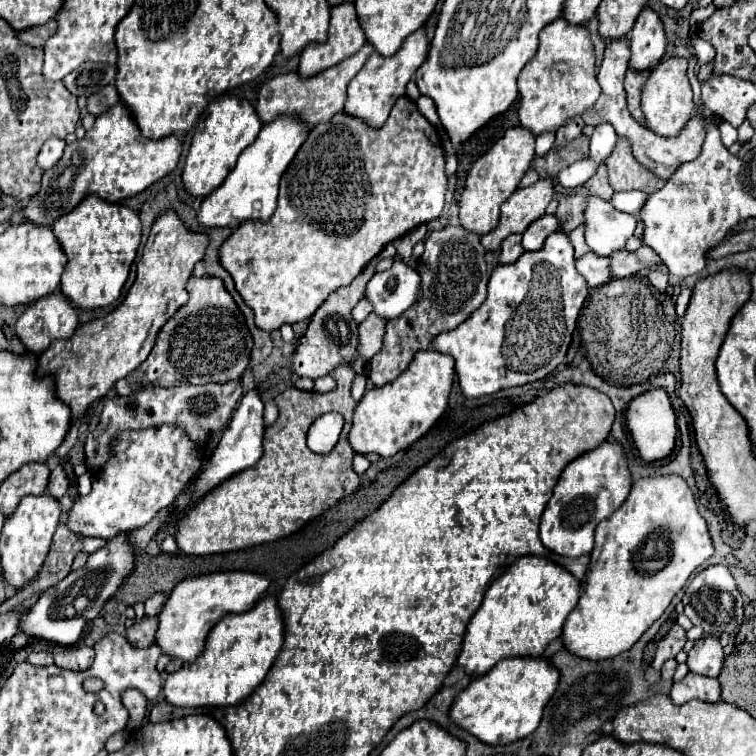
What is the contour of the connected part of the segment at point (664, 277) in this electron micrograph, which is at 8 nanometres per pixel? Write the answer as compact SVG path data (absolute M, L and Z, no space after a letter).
M662 270L650 272L650 274L648 274L648 280L650 280L650 284L652 284L658 292L666 292L666 288L668 288L668 274L666 274L666 272L662 272Z

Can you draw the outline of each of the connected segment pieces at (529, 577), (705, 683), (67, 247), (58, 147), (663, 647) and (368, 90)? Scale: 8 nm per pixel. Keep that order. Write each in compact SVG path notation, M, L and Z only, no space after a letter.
M538 556L516 560L486 590L480 610L466 626L456 666L466 674L482 676L496 662L514 656L542 656L544 648L562 634L566 616L580 596L580 582L564 568Z
M688 672L682 682L674 682L670 690L674 704L686 704L688 700L720 702L720 682L716 678L698 676Z
M98 196L84 198L72 212L52 226L68 258L60 290L78 310L100 310L114 304L128 280L140 244L140 218L124 204L110 204Z
M50 138L48 142L44 142L40 154L38 154L38 164L42 170L48 170L52 164L58 162L58 158L62 156L64 152L64 146L66 142L62 138Z
M674 624L672 630L658 642L658 650L656 650L652 666L656 670L660 670L668 658L674 658L684 648L684 644L686 644L686 630L678 624Z
M420 28L416 34L404 40L402 48L394 56L384 58L378 52L372 52L362 70L352 78L348 86L348 100L344 104L344 112L352 114L354 118L364 118L364 122L368 122L368 126L372 128L380 128L386 122L396 98L402 98L406 94L406 84L426 60L426 50L428 50L426 32L424 28Z

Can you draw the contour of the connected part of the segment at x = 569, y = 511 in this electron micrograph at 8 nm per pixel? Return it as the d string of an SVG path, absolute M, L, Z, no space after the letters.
M612 438L602 442L596 450L582 454L580 458L570 462L558 478L554 494L542 514L542 544L548 550L568 558L580 558L584 554L590 554L598 522L610 518L612 512L626 500L626 496L630 494L630 484L632 480L626 466L624 450Z

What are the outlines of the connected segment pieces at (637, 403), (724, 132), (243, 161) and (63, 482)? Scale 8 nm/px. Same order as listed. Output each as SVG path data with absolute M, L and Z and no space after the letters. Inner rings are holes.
M656 388L656 390L648 390L648 392L636 396L628 404L624 418L626 418L626 430L630 432L632 442L638 450L638 456L640 456L642 462L658 462L658 460L664 460L672 454L676 434L678 434L678 426L676 426L676 414L672 410L670 398L664 390Z
M720 122L718 130L720 130L720 140L724 142L724 146L730 148L736 142L736 128L732 128L728 122Z
M290 116L276 118L268 126L262 126L256 142L240 154L236 168L228 174L222 186L218 186L210 196L202 200L196 216L198 224L202 228L236 228L248 220L268 222L276 210L278 182L306 136L308 132L302 122L296 122Z
M56 466L52 472L50 472L50 482L48 482L48 494L56 500L60 500L64 496L64 492L68 490L68 476L64 472L62 466Z

